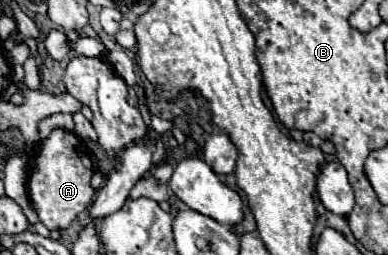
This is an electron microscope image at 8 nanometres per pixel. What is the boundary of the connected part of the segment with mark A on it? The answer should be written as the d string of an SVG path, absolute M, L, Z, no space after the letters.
M65 113L51 115L39 123L39 137L43 143L35 157L35 167L27 181L27 189L29 189L33 209L39 215L39 221L49 231L69 227L79 217L79 213L83 213L89 207L95 195L91 187L93 163L81 139L75 133L71 133L73 127L75 125L71 115Z

